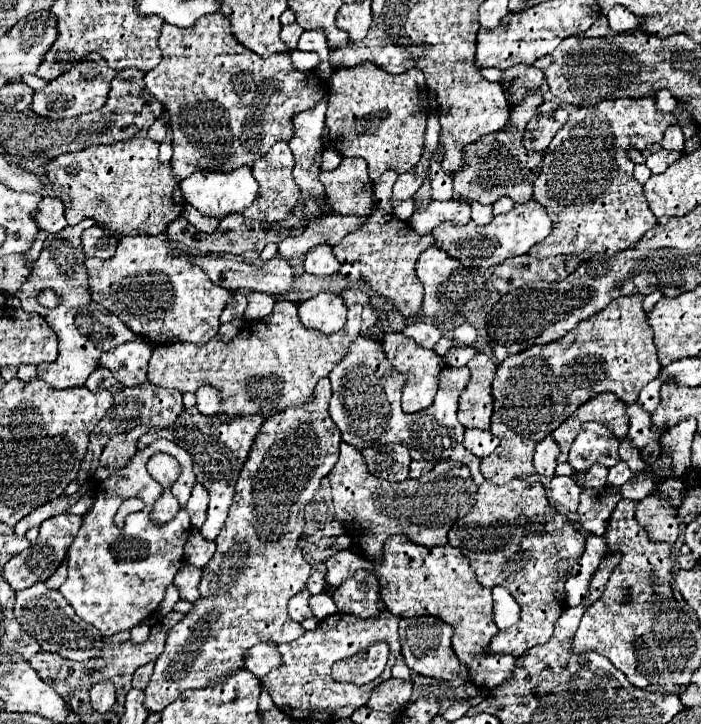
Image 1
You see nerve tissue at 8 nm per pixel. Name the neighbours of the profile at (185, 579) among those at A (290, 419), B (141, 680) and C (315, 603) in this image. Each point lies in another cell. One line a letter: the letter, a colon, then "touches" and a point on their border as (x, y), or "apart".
A: touches (198, 587)
B: apart
C: apart

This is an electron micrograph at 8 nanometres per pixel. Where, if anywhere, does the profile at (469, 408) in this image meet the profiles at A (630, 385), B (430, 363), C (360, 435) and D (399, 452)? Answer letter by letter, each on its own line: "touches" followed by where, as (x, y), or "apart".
A: touches (493, 397)
B: apart
C: touches (460, 397)
D: apart

